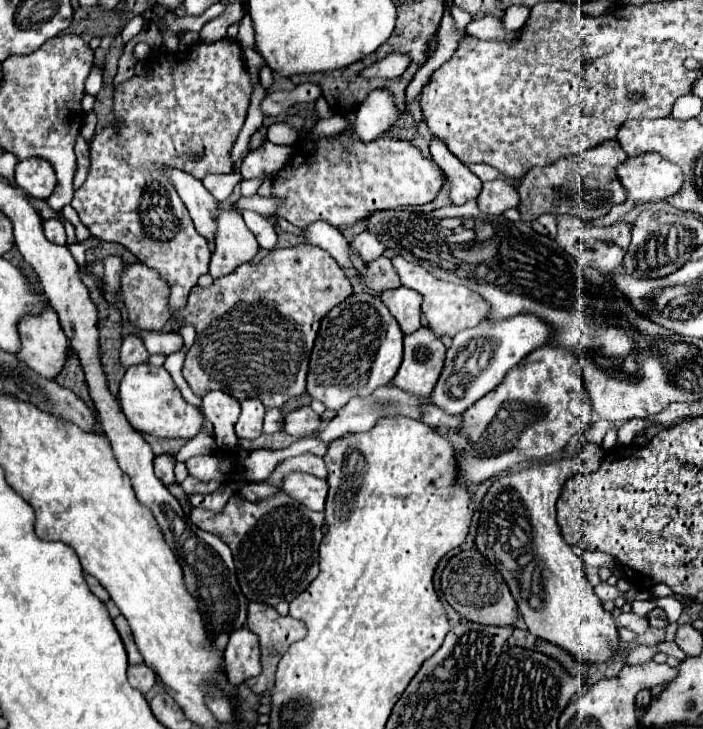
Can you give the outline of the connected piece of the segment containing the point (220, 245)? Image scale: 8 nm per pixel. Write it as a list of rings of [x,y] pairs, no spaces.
[[[223,210],[219,216],[219,228],[209,264],[209,274],[213,278],[227,276],[235,272],[241,264],[251,262],[257,252],[259,244],[255,236],[247,230],[241,214],[235,210]]]

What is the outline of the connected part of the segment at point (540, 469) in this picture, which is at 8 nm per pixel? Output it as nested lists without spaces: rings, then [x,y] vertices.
[[[587,442],[583,452],[577,458],[561,458],[549,464],[531,464],[525,470],[507,472],[503,478],[497,478],[483,498],[483,510],[477,530],[477,548],[485,554],[489,562],[497,566],[503,574],[519,612],[527,624],[529,634],[547,640],[565,652],[569,652],[579,664],[601,664],[611,660],[619,648],[619,626],[615,624],[611,612],[605,612],[601,600],[593,594],[593,586],[585,580],[584,564],[575,554],[573,546],[567,544],[561,536],[561,530],[555,520],[555,502],[571,476],[595,472],[601,466],[603,450],[597,444]]]

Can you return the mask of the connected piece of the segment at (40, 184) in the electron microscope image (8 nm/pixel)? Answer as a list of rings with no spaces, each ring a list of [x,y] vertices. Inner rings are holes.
[[[29,158],[25,162],[19,162],[15,168],[15,180],[17,186],[21,186],[27,194],[41,200],[49,198],[57,184],[57,178],[49,162],[39,158]]]

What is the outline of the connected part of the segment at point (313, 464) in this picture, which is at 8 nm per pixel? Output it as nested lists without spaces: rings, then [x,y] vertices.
[[[301,454],[301,456],[295,456],[295,458],[287,458],[283,464],[279,464],[279,468],[275,468],[275,472],[263,480],[275,488],[281,488],[281,482],[283,482],[283,476],[287,476],[289,472],[309,472],[319,478],[327,478],[327,468],[325,468],[325,462],[323,458],[315,456],[315,454]]]

